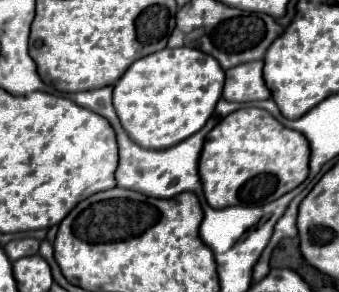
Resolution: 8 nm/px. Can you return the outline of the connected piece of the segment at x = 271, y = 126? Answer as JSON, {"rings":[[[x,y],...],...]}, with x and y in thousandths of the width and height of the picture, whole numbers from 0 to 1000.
{"rings":[[[720,366],[661,401],[608,462],[584,586],[619,709],[779,702],[909,606],[909,545],[914,497],[891,455],[832,435],[785,373]]]}

